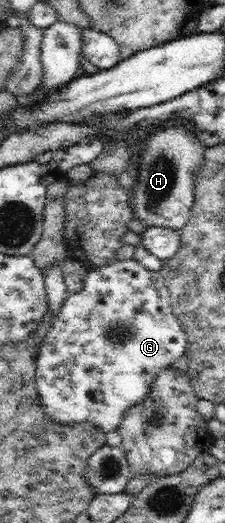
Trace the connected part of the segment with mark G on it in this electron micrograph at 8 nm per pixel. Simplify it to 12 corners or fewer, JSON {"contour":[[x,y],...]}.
{"contour":[[88,270],[38,348],[57,424],[117,431],[187,337],[160,271]]}

